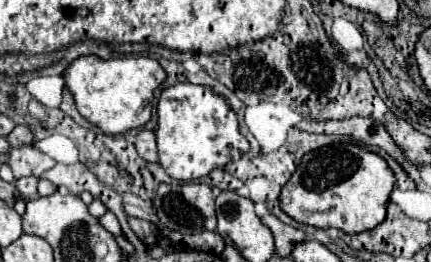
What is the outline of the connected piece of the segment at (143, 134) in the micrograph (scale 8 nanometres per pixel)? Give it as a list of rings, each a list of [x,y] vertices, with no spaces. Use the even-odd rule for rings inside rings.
[[[141,130],[137,134],[135,148],[143,160],[157,162],[157,144],[155,144],[155,134],[151,130]]]

